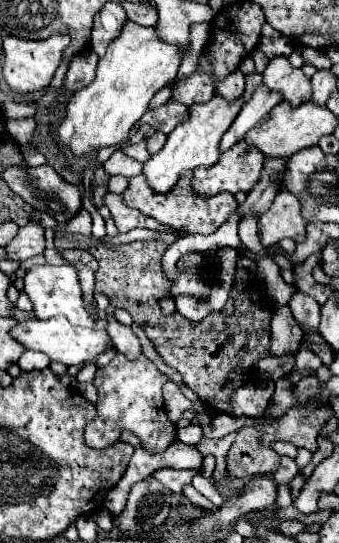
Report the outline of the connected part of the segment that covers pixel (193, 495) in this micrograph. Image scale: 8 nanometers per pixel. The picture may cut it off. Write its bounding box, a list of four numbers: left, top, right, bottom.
[183,484,218,512]

